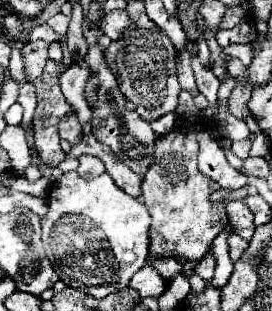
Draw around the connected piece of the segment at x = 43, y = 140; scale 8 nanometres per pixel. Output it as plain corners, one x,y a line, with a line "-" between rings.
48,61
42,77
34,81
38,89
38,107
34,113
34,145
38,149
40,161
48,167
58,167
66,153
60,147
58,123
72,111
66,103
60,85
60,63

